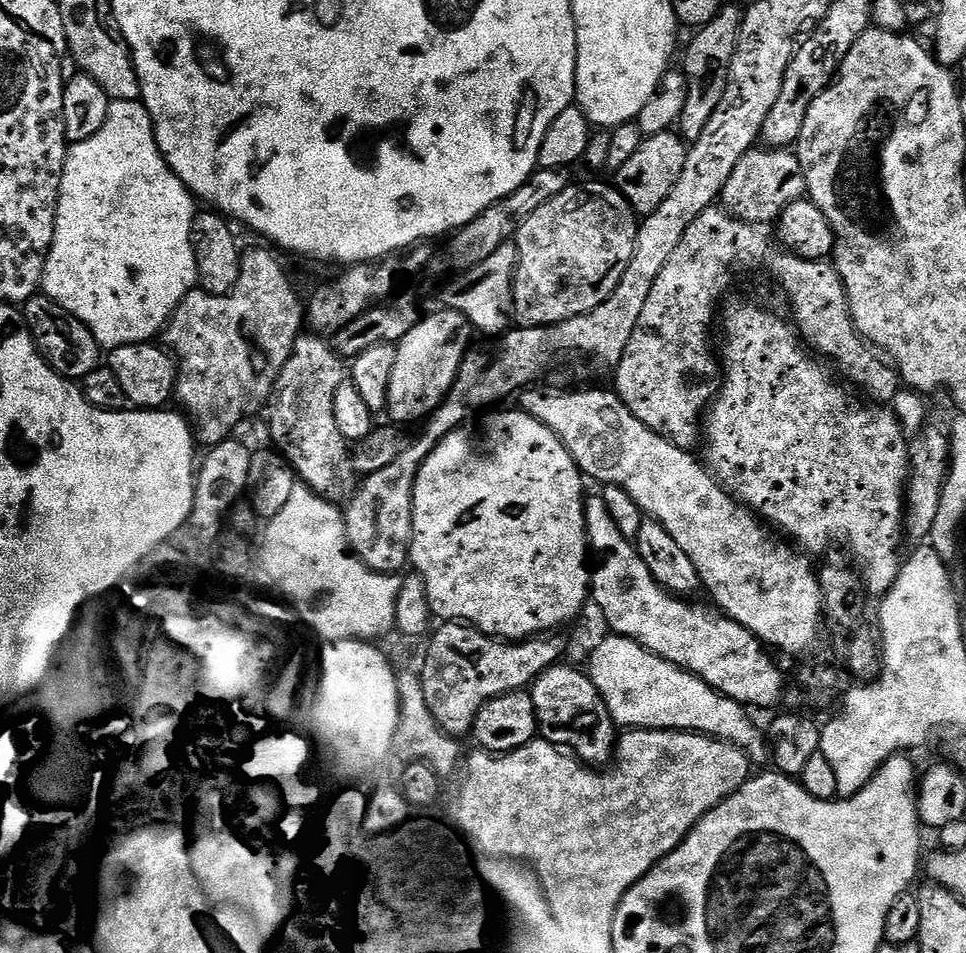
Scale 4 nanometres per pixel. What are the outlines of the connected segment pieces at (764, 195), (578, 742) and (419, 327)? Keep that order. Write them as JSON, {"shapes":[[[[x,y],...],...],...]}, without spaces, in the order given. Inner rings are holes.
{"shapes":[[[[754,146],[734,166],[734,174],[726,178],[722,204],[727,211],[748,224],[768,226],[780,218],[780,212],[805,195],[804,171],[799,155],[788,148]]],[[[568,662],[553,664],[537,678],[535,684],[531,685],[530,691],[536,703],[536,712],[540,716],[541,725],[545,729],[549,728],[549,732],[546,732],[547,739],[553,744],[571,750],[592,766],[604,766],[611,756],[613,759],[618,748],[618,725],[608,709],[608,703],[604,701],[604,695],[587,671],[579,672],[578,669],[571,668]]],[[[439,311],[434,313],[433,316],[425,315],[414,326],[414,330],[410,330],[410,334],[406,334],[406,338],[402,338],[396,345],[396,361],[394,362],[394,374],[388,391],[386,412],[387,415],[392,415],[389,417],[401,426],[407,425],[407,420],[420,422],[431,416],[432,411],[448,397],[448,392],[462,376],[460,367],[463,366],[464,359],[468,356],[468,347],[472,344],[474,327],[471,321],[461,312]]]]}

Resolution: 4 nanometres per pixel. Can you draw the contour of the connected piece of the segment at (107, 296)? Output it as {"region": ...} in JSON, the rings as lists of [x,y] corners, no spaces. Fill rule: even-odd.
{"region":[[[140,100],[111,101],[102,130],[98,130],[98,134],[69,147],[68,157],[62,170],[60,197],[56,203],[56,225],[54,226],[52,248],[48,252],[48,257],[44,263],[43,295],[49,296],[51,300],[56,300],[58,306],[70,310],[70,314],[74,314],[74,318],[81,320],[92,331],[101,349],[111,350],[118,346],[146,344],[155,341],[157,339],[156,335],[159,332],[161,335],[167,329],[168,321],[178,310],[182,298],[186,298],[186,294],[194,291],[198,284],[196,251],[192,245],[192,220],[197,211],[198,204],[192,193],[172,173],[170,166],[164,160],[164,155],[160,153],[160,147],[156,141],[156,131],[144,103]]]}

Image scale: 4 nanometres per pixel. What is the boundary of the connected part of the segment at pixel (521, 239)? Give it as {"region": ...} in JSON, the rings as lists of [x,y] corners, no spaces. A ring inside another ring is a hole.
{"region":[[[596,180],[589,184],[569,183],[558,198],[550,198],[546,206],[538,206],[538,210],[534,210],[516,231],[516,302],[528,315],[529,325],[551,326],[575,316],[585,316],[590,310],[602,306],[622,282],[622,274],[626,274],[630,258],[636,253],[641,221],[619,188],[608,184],[599,184]]]}

